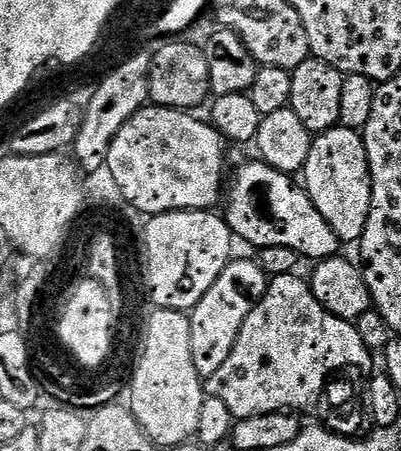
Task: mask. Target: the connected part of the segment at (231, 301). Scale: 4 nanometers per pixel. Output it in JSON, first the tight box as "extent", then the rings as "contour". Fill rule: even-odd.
{"extent":[188,258,267,380],"contour":[[[234,258],[219,273],[215,285],[203,293],[193,310],[188,312],[191,325],[191,361],[195,361],[195,369],[202,380],[212,380],[219,373],[223,361],[231,357],[231,349],[239,337],[239,329],[243,329],[243,321],[247,321],[249,311],[258,299],[265,295],[267,277],[263,269],[252,258]]]}

